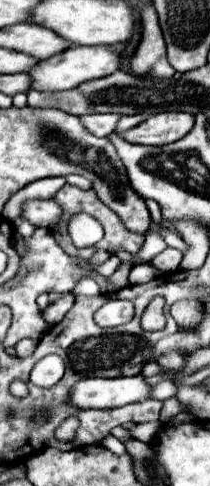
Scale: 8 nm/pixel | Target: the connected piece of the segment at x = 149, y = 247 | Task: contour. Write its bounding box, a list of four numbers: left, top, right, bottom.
[138,231,166,261]

